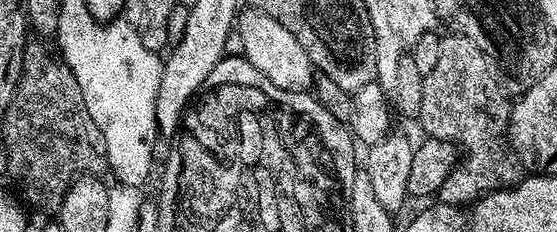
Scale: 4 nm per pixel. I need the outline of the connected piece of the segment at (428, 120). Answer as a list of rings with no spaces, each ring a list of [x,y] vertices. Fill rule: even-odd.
[[[460,33],[442,38],[437,64],[433,71],[423,75],[421,111],[417,121],[423,124],[423,133],[427,137],[450,141],[462,153],[438,191],[438,200],[444,205],[465,207],[478,201],[484,193],[519,184],[525,176],[505,140],[513,101],[507,98],[502,84],[495,62],[487,58],[485,51],[481,51],[473,39]]]

